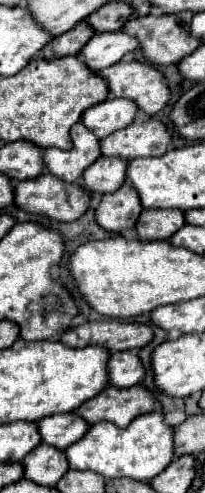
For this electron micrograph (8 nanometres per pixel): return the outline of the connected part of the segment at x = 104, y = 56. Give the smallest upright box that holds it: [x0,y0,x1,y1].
[78,32,140,70]

